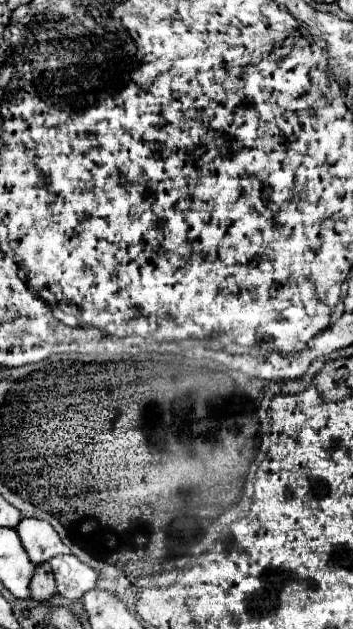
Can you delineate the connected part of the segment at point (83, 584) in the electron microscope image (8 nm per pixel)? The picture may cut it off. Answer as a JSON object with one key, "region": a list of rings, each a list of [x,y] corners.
{"region":[[[59,554],[49,560],[57,590],[69,600],[79,600],[87,590],[95,588],[97,574],[73,554]]]}

